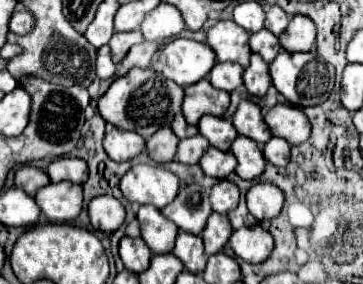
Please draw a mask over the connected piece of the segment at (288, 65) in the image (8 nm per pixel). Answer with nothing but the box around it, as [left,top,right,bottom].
[269,51,335,107]

